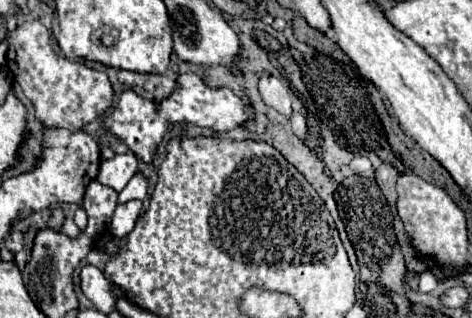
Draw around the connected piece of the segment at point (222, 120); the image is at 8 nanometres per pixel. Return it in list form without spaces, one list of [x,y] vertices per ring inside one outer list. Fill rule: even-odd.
[[[195,72],[179,74],[177,76],[177,88],[161,102],[153,102],[147,98],[141,98],[133,90],[125,90],[119,96],[117,106],[113,112],[105,118],[103,128],[109,130],[113,136],[117,136],[137,158],[141,158],[145,164],[153,164],[157,146],[161,144],[165,132],[169,132],[173,126],[199,126],[209,128],[217,134],[229,132],[237,126],[245,126],[249,120],[243,100],[233,94],[229,88],[211,88],[203,82],[203,78]]]

